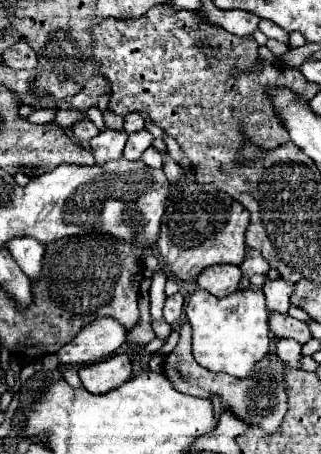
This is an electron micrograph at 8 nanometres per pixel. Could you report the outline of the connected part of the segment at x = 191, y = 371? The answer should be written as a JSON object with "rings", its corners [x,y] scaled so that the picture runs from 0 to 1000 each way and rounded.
{"rings":[[[586,705],[567,709],[555,736],[561,736],[561,749],[548,767],[511,789],[511,802],[505,802],[505,824],[530,837],[542,859],[567,868],[617,872],[617,877],[660,877],[673,868],[692,881],[692,899],[704,903],[704,894],[717,894],[717,903],[729,903],[729,912],[741,912],[754,930],[779,930],[779,938],[816,943],[822,952],[841,952],[841,956],[847,952],[860,956],[872,947],[879,921],[897,903],[897,868],[891,868],[891,841],[885,841],[885,806],[866,780],[835,780],[829,789],[816,789],[816,797],[791,806],[798,819],[785,819],[779,828],[729,833],[710,824],[667,824],[617,806],[617,797],[604,793],[592,775],[598,727],[592,727]]]}

